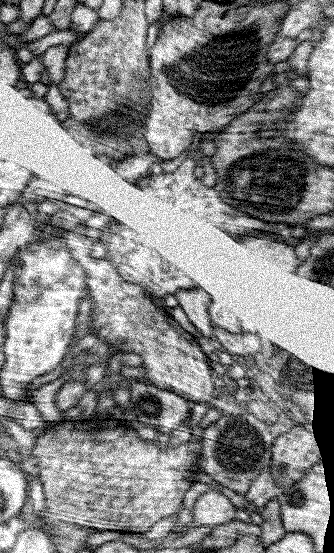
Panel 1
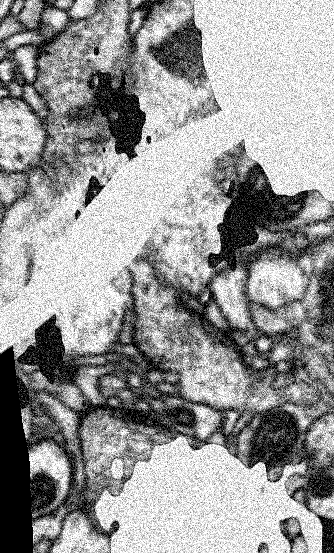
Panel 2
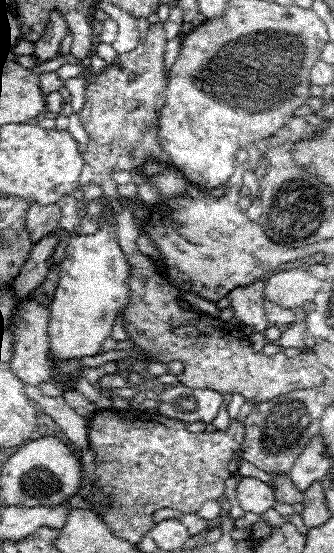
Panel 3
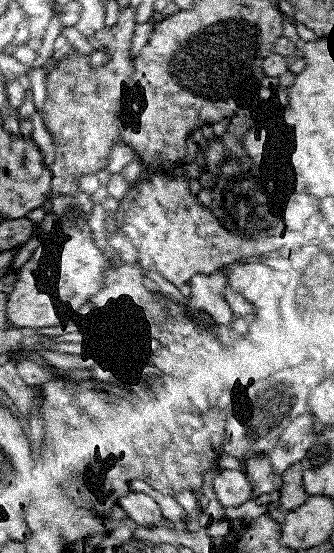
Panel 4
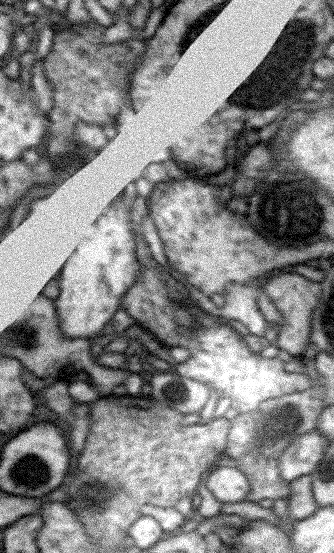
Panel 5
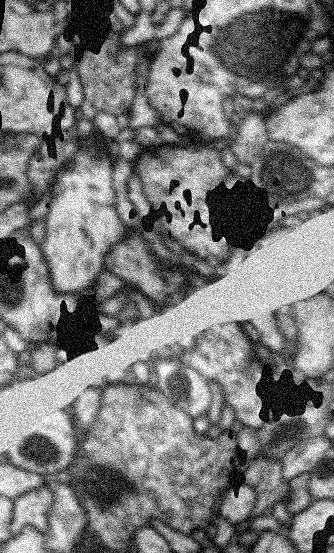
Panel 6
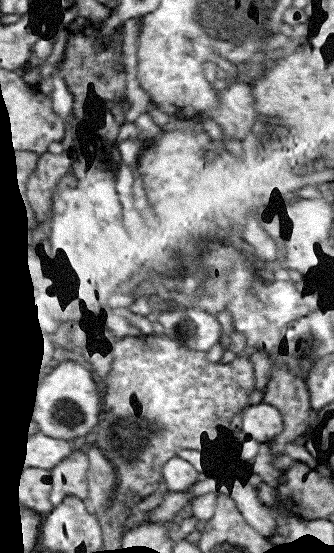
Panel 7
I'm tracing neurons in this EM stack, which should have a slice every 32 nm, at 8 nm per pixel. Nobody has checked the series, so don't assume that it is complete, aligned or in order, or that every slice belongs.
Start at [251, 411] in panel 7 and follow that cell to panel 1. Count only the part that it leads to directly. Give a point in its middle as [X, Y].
[213, 509]

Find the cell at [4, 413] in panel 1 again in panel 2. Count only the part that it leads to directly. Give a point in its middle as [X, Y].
[70, 394]

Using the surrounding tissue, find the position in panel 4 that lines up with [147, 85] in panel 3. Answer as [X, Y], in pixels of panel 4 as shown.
[115, 67]

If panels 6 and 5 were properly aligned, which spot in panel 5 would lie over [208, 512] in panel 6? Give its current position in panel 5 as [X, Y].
[193, 484]

